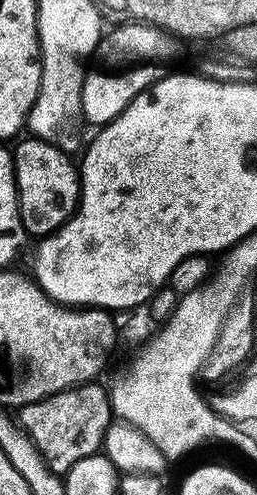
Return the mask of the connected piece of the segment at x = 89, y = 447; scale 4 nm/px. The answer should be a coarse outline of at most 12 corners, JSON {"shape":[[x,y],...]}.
{"shape":[[101,384],[22,406],[53,473],[102,453],[114,425]]}

